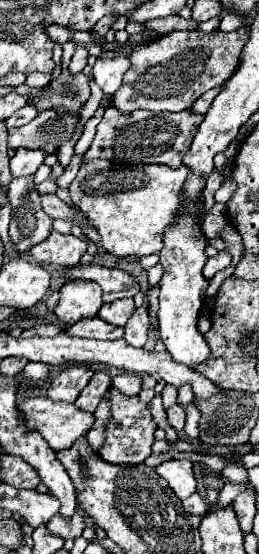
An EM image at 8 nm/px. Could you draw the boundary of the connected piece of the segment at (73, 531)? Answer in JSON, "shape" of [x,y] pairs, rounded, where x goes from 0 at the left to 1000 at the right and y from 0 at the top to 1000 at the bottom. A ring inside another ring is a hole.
{"shape":[[[290,924],[290,931],[266,939],[251,939],[220,928],[181,942],[189,964],[228,968],[228,971],[297,971],[297,968],[313,968],[320,953],[328,953],[328,942],[320,942],[320,931],[305,924]]]}

